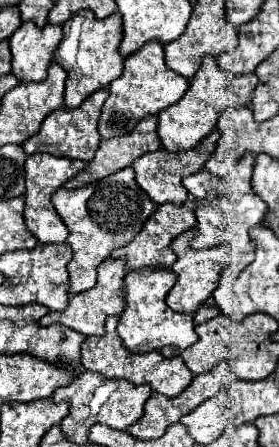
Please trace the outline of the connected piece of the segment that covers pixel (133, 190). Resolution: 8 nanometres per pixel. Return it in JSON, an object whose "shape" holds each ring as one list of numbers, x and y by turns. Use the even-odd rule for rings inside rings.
{"shape":[[124,167,118,173,80,189,60,187,52,195,52,205,70,231,66,239,74,253,72,261,68,263,70,295,92,289,96,285,96,267,110,255,112,249,124,247,128,241,132,241,156,209,156,203,152,203,136,183,132,167]]}

